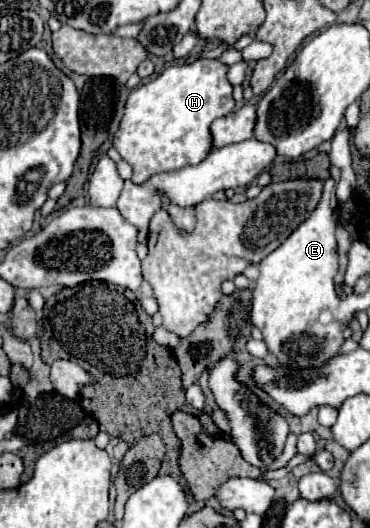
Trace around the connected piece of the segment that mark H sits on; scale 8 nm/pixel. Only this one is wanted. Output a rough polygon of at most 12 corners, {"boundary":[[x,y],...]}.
{"boundary":[[198,58],[134,88],[114,148],[140,184],[204,160],[234,110]]}

